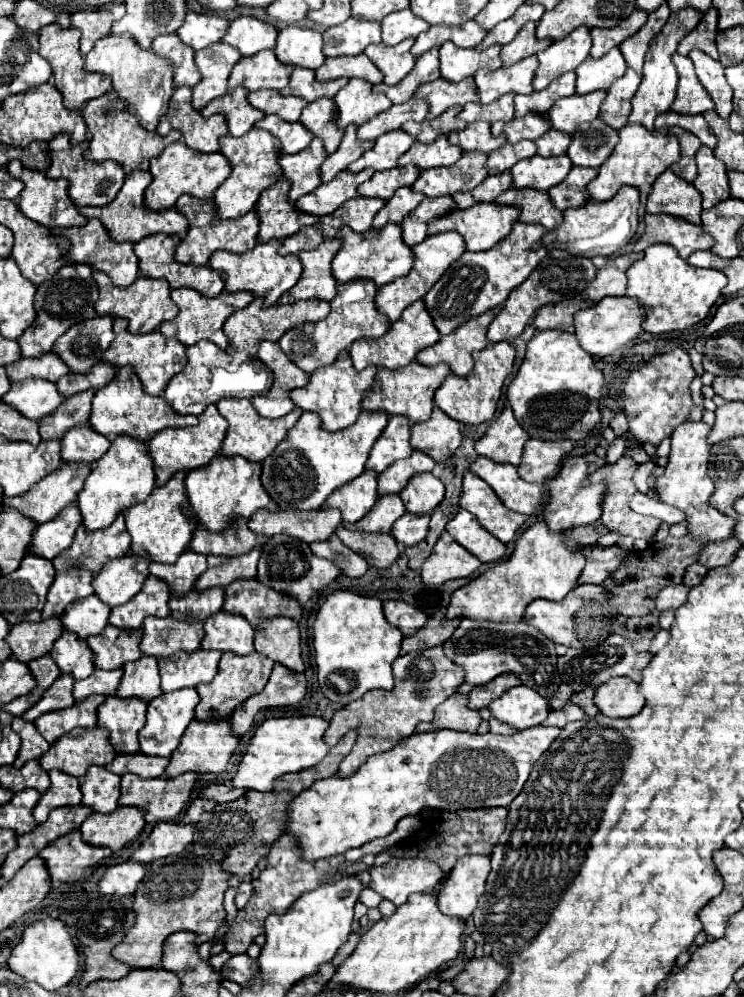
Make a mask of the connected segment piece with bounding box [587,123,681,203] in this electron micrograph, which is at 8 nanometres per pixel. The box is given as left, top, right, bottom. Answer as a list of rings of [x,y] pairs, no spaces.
[[[627,123],[623,129],[619,129],[619,143],[615,145],[611,157],[599,167],[597,177],[587,185],[587,193],[591,201],[603,203],[615,197],[621,185],[641,189],[643,185],[651,185],[663,171],[667,171],[673,163],[677,163],[679,157],[681,157],[679,143],[675,141],[675,137],[667,133],[667,129],[647,131],[643,125]]]

